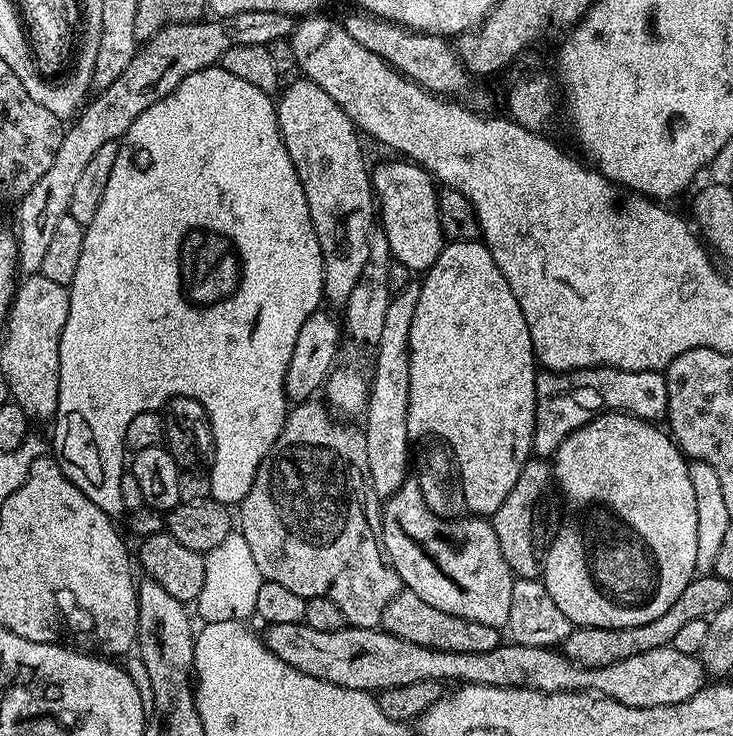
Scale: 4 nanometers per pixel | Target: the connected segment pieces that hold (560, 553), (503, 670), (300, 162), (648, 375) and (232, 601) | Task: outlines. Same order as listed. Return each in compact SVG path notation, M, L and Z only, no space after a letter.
M557 531L548 548L548 553L542 556L542 579L550 598L554 598L558 610L570 618L573 626L581 628L621 628L622 626L642 626L642 622L654 622L661 614L666 614L670 606L674 606L678 594L686 590L686 586L697 575L696 564L692 560L660 560L660 568L664 568L664 584L660 584L660 596L648 604L648 608L640 608L640 612L624 612L624 608L612 608L612 604L604 604L596 592L592 592L592 584L588 584L584 572L584 560L578 558L580 541L577 535L562 534Z
M278 622L263 630L264 644L274 655L282 658L286 666L294 666L294 670L334 686L373 694L394 686L410 686L410 682L456 680L457 685L533 688L539 692L596 692L626 706L649 708L686 702L686 698L694 698L706 687L706 673L699 655L671 646L626 658L626 662L614 662L614 666L583 668L565 658L563 651L511 642L486 650L486 654L458 654L414 646L414 642L406 642L379 627L346 626L331 632L314 630L314 626L303 622Z
M299 78L288 89L279 93L276 105L276 121L280 127L280 137L294 162L294 170L302 182L306 202L310 206L310 218L318 234L318 246L322 246L324 263L324 300L327 303L344 306L354 290L354 282L362 275L362 266L366 266L366 254L370 254L370 234L374 227L374 217L378 205L372 190L372 178L369 165L364 165L364 152L360 149L361 137L358 129L347 114L318 86L307 78Z
M575 368L572 372L537 371L533 453L540 458L555 457L570 433L606 412L627 412L639 420L663 421L668 415L664 372L623 372L620 368Z
M233 532L221 545L205 553L205 578L196 607L205 623L235 623L247 619L256 611L258 593L265 578L255 565L254 554L250 551L243 535Z

